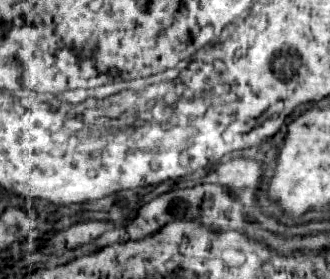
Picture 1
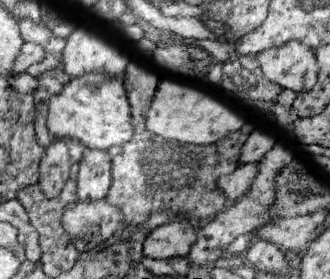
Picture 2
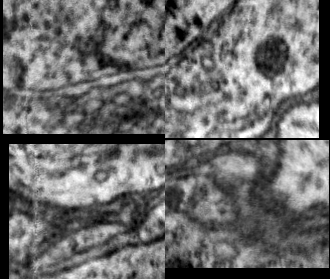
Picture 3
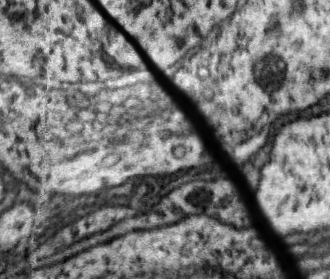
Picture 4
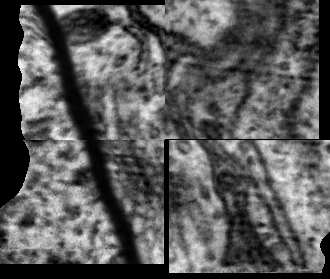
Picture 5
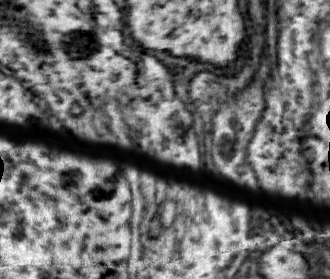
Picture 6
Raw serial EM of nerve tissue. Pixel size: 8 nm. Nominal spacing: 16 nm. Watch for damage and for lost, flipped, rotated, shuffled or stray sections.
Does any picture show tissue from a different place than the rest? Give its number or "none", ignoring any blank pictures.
2

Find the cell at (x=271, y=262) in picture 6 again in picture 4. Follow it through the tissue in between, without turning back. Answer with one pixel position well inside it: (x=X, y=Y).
(x=17, y=222)

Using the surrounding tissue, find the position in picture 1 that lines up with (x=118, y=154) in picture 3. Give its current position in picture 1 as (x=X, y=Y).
(x=109, y=153)

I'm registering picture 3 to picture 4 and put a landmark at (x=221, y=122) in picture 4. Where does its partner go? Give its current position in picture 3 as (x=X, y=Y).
(x=226, y=110)

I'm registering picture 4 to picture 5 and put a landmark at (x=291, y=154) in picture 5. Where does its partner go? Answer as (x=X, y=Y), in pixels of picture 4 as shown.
(x=166, y=258)

